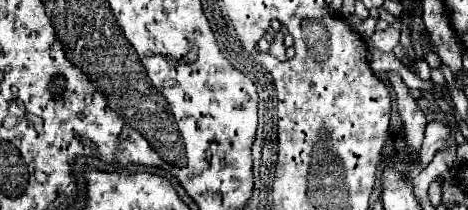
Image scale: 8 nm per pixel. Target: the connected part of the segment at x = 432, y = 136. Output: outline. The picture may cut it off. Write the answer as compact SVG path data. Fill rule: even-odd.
M431 121L427 123L427 129L425 129L425 139L423 139L423 145L421 145L421 151L419 151L419 165L421 167L427 167L433 159L433 155L443 147L445 139L449 139L451 133L449 133L449 125L443 123L443 121Z

